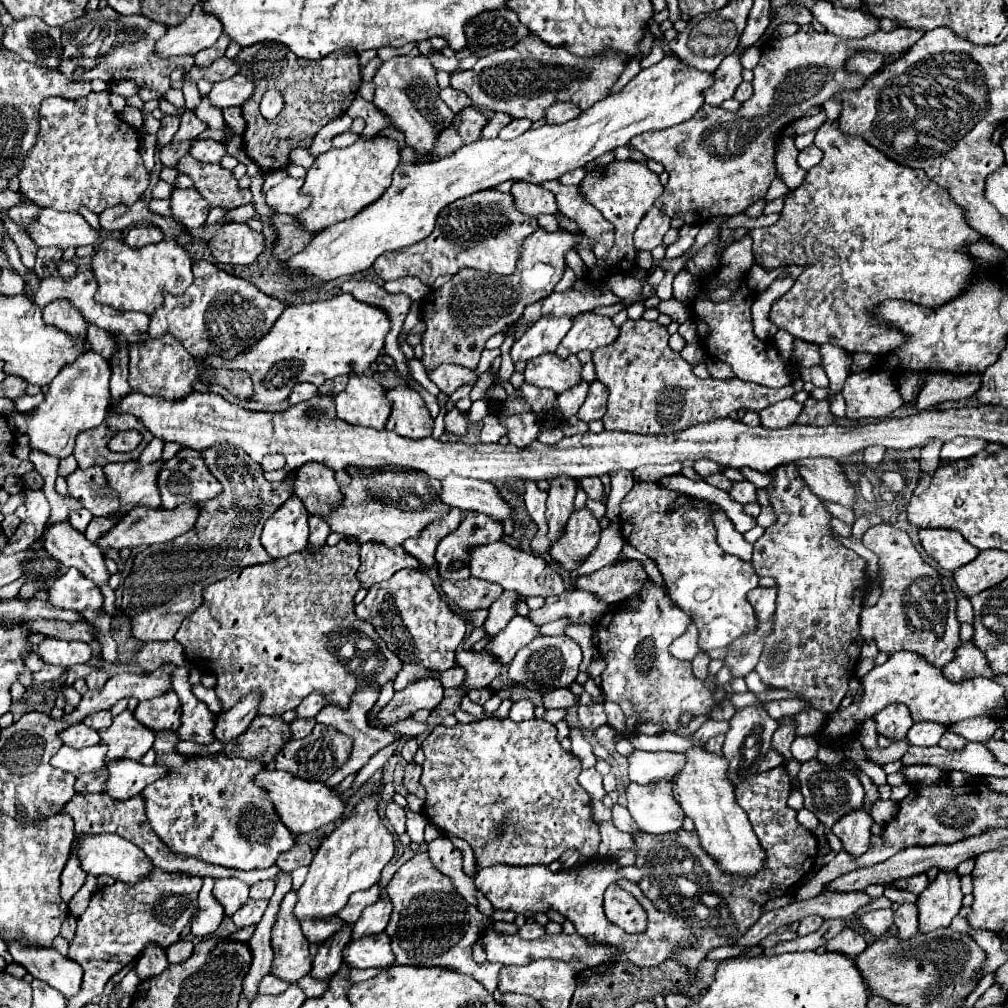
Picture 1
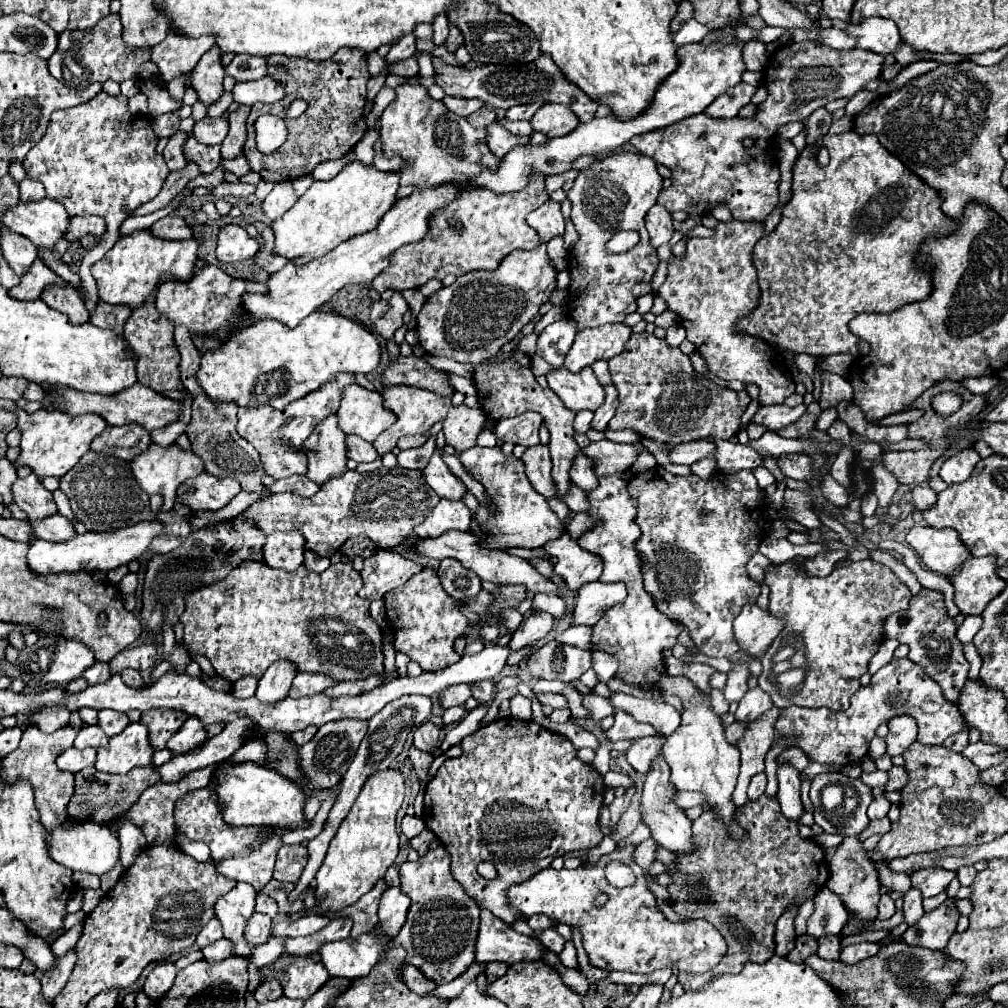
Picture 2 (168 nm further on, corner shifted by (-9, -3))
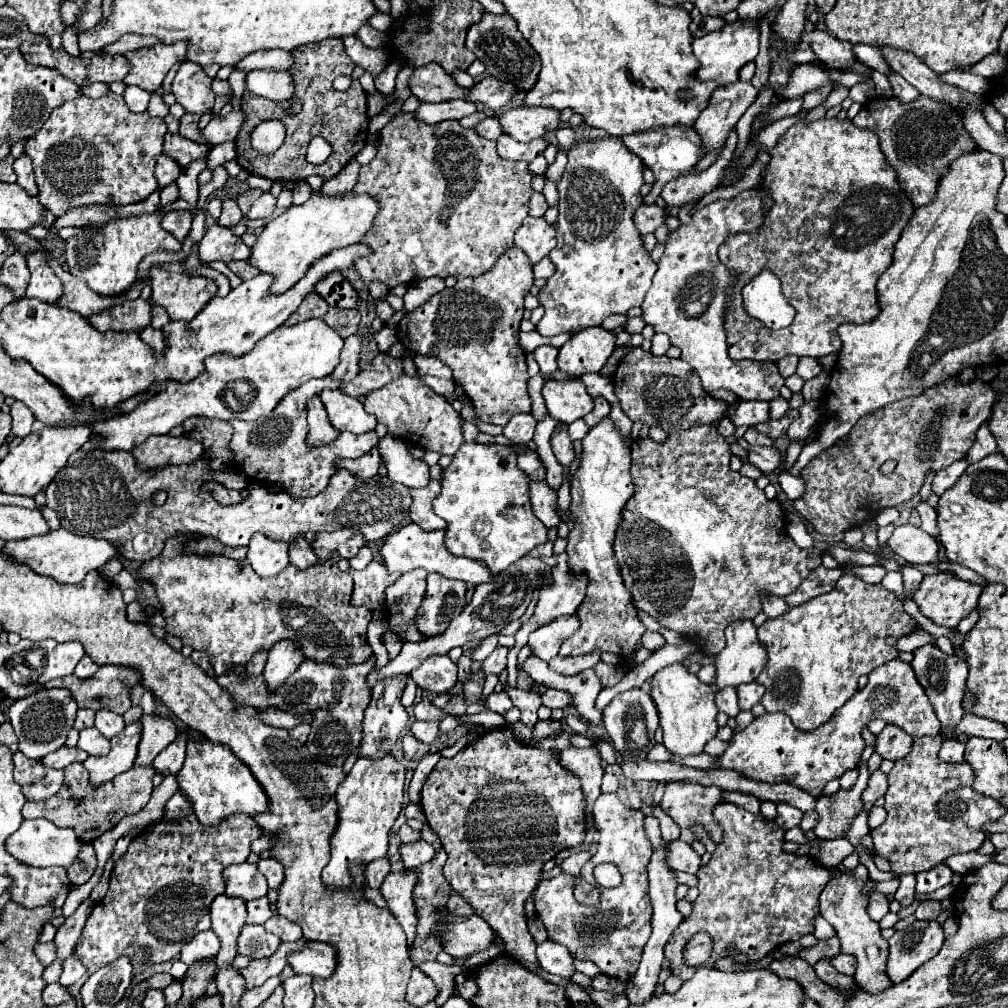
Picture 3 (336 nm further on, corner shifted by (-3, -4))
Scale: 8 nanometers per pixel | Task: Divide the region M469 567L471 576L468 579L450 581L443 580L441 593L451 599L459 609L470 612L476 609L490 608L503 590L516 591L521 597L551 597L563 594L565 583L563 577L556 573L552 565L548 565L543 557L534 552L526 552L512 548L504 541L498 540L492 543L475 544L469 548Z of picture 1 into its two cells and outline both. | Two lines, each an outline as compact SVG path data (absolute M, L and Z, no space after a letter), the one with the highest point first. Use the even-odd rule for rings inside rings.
M498 540L492 543L475 544L469 548L469 567L471 576L484 581L492 582L502 587L502 590L516 591L521 597L551 597L563 594L565 583L563 577L556 573L552 565L548 565L543 557L534 552L526 552L512 548L504 541Z
M472 576L458 581L443 580L441 584L442 595L467 613L471 610L490 608L492 602L503 593L500 585Z

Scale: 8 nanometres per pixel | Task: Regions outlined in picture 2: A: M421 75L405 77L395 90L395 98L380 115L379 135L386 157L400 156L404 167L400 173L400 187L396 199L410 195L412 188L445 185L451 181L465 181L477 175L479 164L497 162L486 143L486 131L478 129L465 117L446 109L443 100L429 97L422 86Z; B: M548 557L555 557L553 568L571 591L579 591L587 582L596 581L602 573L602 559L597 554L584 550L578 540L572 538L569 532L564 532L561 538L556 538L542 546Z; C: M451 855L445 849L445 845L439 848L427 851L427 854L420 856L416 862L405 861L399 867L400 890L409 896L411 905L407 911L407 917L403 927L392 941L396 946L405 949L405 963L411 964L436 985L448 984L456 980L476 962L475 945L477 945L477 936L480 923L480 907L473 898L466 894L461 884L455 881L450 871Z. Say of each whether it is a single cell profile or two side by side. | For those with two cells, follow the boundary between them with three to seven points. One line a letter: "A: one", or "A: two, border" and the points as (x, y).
A: one
B: one
C: one

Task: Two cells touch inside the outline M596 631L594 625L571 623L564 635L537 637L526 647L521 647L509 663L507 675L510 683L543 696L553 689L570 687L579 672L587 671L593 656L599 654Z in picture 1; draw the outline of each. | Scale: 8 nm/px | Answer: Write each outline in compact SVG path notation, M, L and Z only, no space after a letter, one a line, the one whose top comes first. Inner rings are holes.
M570 624L565 629L565 635L569 636L571 639L574 639L581 648L582 651L582 662L580 663L578 669L579 672L586 672L588 665L591 663L593 656L598 655L598 644L596 641L596 631L594 630L594 625L588 624Z
M567 635L537 637L526 647L521 647L514 659L509 663L507 675L512 685L521 685L534 693L545 695L557 688L567 688L575 682L579 675L579 665L582 662L582 651L579 644Z

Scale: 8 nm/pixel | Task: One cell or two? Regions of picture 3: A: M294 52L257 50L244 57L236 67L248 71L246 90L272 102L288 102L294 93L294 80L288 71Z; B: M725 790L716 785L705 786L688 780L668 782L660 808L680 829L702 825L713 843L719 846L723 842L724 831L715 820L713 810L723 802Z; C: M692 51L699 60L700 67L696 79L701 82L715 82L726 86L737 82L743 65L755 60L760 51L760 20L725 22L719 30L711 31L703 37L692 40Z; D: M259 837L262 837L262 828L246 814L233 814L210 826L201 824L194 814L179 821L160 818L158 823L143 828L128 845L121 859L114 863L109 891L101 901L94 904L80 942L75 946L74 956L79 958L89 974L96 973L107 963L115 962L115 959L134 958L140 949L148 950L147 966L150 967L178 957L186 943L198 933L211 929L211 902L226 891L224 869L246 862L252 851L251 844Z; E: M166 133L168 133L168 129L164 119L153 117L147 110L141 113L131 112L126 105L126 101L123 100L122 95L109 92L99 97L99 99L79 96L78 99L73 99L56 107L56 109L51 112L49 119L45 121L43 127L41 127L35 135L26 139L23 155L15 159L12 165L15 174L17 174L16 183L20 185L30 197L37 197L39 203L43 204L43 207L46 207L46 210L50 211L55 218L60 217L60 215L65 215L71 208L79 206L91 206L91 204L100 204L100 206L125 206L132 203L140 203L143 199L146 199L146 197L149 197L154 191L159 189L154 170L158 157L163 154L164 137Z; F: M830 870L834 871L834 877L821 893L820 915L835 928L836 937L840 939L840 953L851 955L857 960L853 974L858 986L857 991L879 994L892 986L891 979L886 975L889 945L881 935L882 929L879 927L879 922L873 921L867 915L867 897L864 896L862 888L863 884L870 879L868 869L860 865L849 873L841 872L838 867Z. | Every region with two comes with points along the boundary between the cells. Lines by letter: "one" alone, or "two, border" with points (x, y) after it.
A: two, border (287, 70), (285, 68), (254, 69), (248, 72)
B: one
C: one
D: one
E: two, border (24, 151), (31, 160), (37, 188), (36, 196)
F: one

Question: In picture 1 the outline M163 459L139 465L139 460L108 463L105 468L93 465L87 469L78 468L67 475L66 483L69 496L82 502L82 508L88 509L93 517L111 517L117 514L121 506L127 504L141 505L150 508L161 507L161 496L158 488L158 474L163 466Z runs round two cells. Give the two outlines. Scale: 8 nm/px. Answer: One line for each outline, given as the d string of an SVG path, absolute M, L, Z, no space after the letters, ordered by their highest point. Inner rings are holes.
M163 459L139 465L139 460L108 463L104 468L110 488L119 495L120 506L127 504L161 507L158 474Z
M101 465L78 468L65 478L69 496L82 502L82 508L88 509L93 517L112 518L120 510L119 495L110 488Z

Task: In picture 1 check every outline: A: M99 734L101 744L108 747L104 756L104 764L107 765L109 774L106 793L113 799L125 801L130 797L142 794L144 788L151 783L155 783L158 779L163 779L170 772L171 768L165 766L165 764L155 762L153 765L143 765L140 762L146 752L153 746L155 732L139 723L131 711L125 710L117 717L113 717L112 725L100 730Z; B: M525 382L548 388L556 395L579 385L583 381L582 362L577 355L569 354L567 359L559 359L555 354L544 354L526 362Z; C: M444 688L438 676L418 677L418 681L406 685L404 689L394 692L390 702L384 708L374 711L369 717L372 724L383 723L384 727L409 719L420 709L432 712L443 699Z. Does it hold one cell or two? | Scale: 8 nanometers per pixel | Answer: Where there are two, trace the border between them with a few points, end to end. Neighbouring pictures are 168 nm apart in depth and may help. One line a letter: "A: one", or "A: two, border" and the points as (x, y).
A: two, border (139, 762), (129, 758), (120, 758), (107, 765)
B: one
C: one

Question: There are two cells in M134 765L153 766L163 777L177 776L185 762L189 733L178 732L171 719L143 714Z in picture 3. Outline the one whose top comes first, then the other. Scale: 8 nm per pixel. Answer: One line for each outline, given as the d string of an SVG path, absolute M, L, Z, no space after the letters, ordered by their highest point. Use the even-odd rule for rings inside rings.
M143 714L140 721L142 733L134 765L152 766L155 757L175 741L179 732L171 719L158 714Z
M180 732L175 741L155 757L152 763L154 771L161 773L163 777L177 776L185 762L188 736L189 733Z

